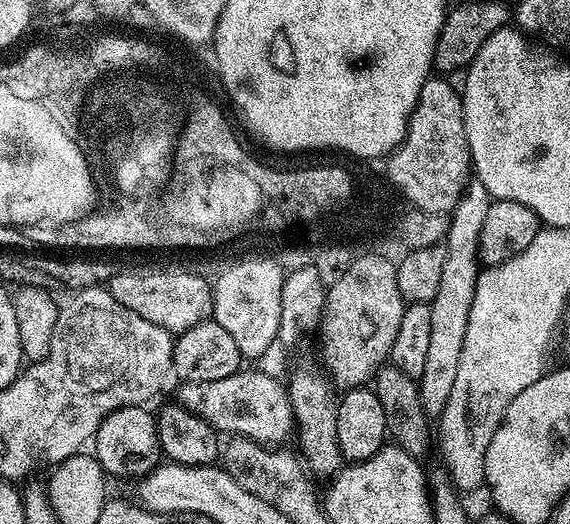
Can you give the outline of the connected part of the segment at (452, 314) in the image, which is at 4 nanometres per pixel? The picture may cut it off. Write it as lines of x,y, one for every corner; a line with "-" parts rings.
464,193
450,215
451,226
445,239
445,269
441,271
441,284
437,284
437,296
429,303
429,352
425,359
425,372
417,383
423,406
431,416
442,414
449,400
449,392
453,392
453,380
457,380
457,364
461,364
461,348
465,344
465,328
469,328
469,308
473,304
473,292
481,269
479,237
483,213
489,205
488,199
482,193
479,194

